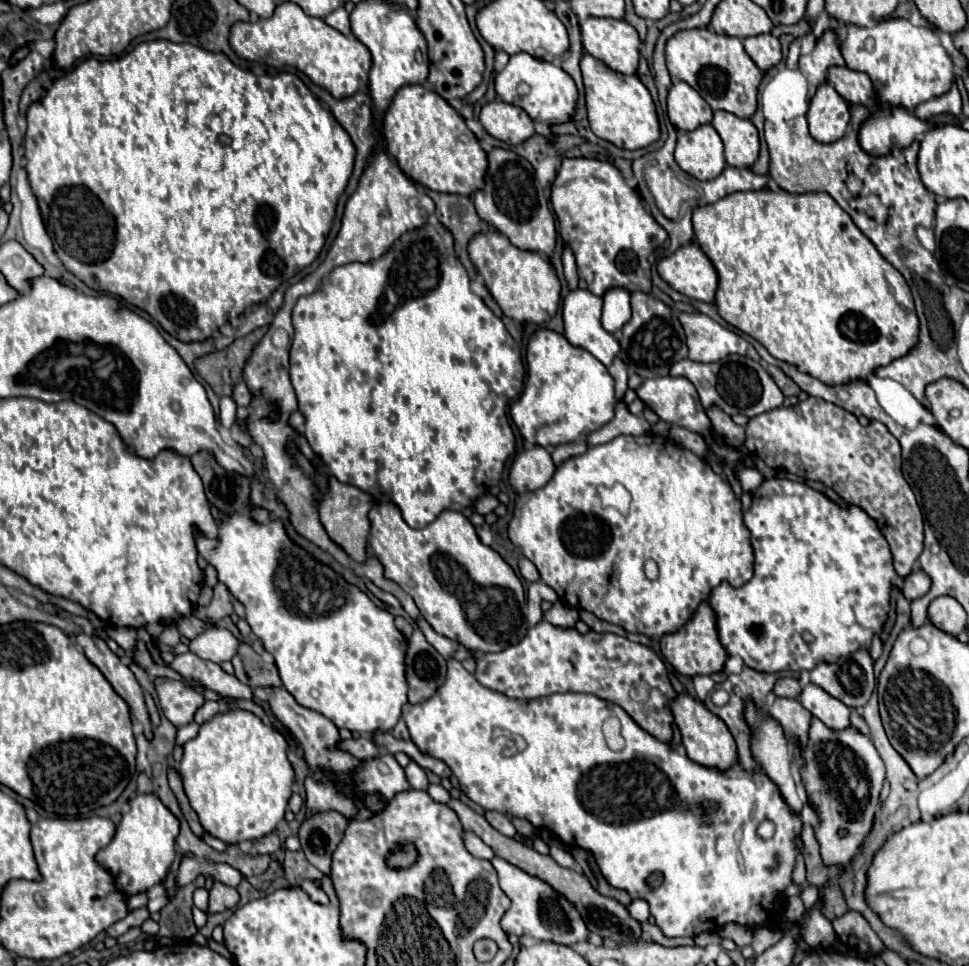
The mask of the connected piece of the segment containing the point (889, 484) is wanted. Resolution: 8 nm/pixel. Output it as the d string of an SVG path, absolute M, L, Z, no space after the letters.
M810 396L808 400L798 402L796 406L790 406L790 408L780 406L770 412L750 418L750 422L746 424L746 448L750 454L764 460L764 464L768 468L784 470L784 472L794 474L804 480L814 480L814 482L818 480L818 482L826 484L828 488L832 488L844 502L856 504L862 510L866 510L878 522L884 538L890 544L896 572L902 578L912 572L912 568L924 548L924 520L922 520L918 502L914 498L914 492L910 490L910 486L902 474L900 444L882 422L870 420L870 424L862 428L854 414L846 412L844 408L840 408L832 402Z

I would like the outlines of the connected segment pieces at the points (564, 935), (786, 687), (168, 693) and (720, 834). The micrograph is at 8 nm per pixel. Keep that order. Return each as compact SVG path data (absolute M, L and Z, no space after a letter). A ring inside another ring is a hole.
M497 856L491 863L497 872L500 888L512 902L502 918L502 930L506 934L516 934L518 938L530 936L540 940L554 940L560 944L576 944L578 940L586 940L588 930L580 914L572 908L572 904L562 900L546 882L528 876L526 872Z
M778 678L772 692L782 698L798 698L802 692L802 686L794 678Z
M156 678L156 692L164 716L174 726L184 726L192 722L196 708L200 708L204 702L200 692L168 678Z
M448 660L446 682L428 702L418 706L404 704L402 718L410 730L412 742L422 752L446 762L452 774L460 780L462 792L472 802L480 804L484 810L502 812L508 818L524 818L534 828L552 828L566 846L580 846L588 850L612 888L626 890L632 898L648 902L650 916L654 916L656 926L666 938L694 938L700 932L716 932L718 926L724 926L726 922L760 928L766 926L770 918L768 912L778 914L780 896L786 886L792 884L796 856L804 850L800 838L802 820L800 814L786 804L778 786L766 774L744 770L738 764L728 770L696 764L688 756L678 754L668 744L658 742L654 736L644 732L620 706L592 694L568 692L536 700L510 700L508 696L490 692L490 688L478 684L478 680L468 674L458 660ZM614 714L622 722L622 736L626 740L626 748L622 752L612 752L604 744L602 724ZM494 726L524 736L528 746L510 758L500 756L500 750L506 746L506 738L492 740ZM652 762L656 762L660 770L674 780L678 796L678 804L672 810L658 814L654 814ZM708 800L716 802L722 810L716 818L696 826L692 810ZM764 820L770 820L776 826L772 838L762 838L758 834L758 826ZM652 872L660 872L664 876L664 882L654 890L646 886L646 878Z

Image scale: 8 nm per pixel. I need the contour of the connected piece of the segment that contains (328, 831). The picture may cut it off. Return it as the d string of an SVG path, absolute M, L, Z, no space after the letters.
M330 810L330 812L314 814L308 820L304 820L298 834L308 862L314 864L318 870L322 870L324 874L322 888L328 894L330 904L334 906L340 906L340 902L330 880L330 864L332 864L332 854L344 836L346 826L348 826L348 818L336 810Z

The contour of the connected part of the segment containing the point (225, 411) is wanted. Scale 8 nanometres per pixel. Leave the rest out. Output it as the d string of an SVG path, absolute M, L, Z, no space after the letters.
M222 398L220 400L220 424L232 426L234 422L236 422L236 404L232 398Z

